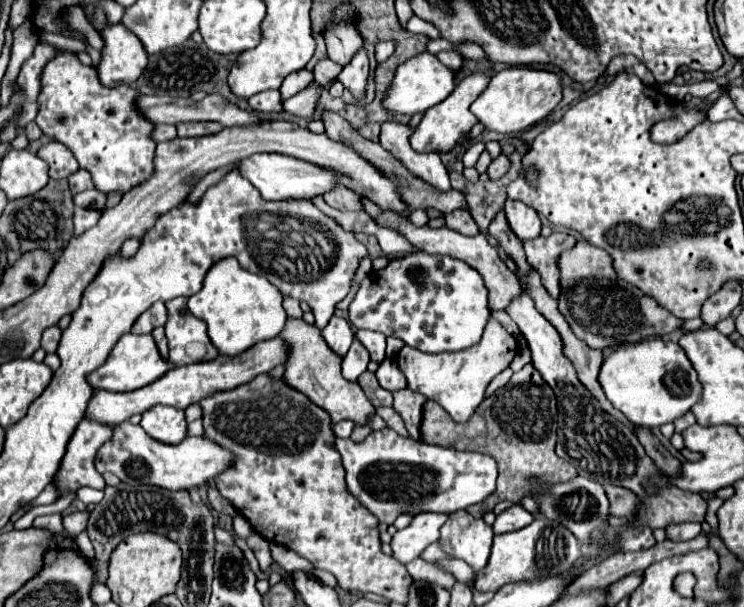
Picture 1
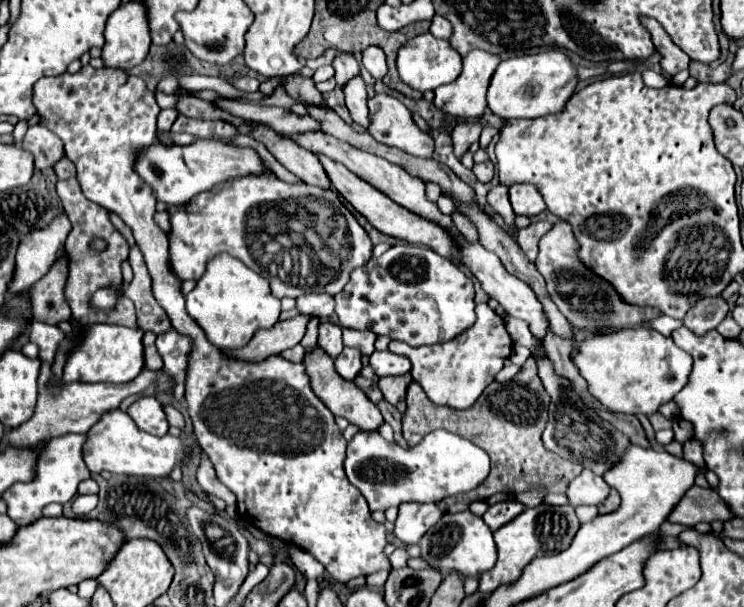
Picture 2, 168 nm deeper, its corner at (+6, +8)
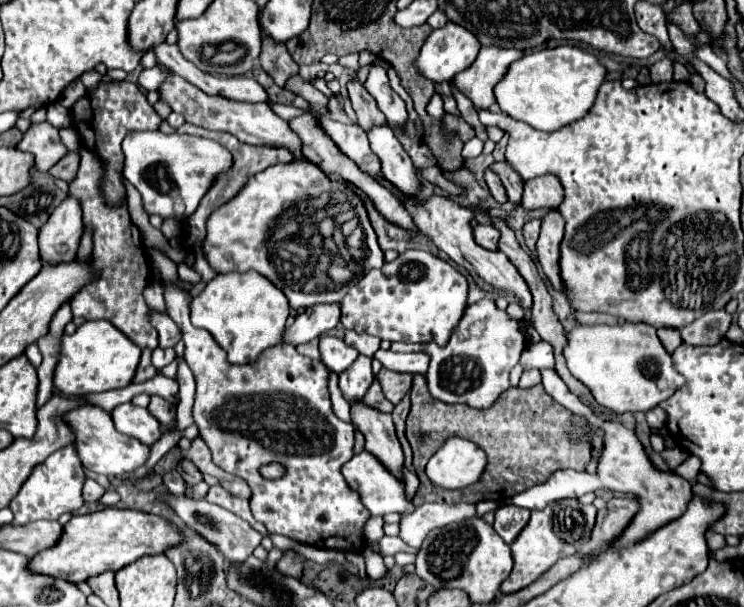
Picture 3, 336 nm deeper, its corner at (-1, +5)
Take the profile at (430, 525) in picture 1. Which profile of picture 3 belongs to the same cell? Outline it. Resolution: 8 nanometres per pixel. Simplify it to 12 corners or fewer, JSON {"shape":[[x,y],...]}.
{"shape":[[422,504],[400,520],[400,538],[420,548],[434,528],[476,514],[474,504]]}

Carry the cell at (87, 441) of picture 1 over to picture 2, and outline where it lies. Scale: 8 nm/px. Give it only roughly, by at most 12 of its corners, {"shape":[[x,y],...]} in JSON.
{"shape":[[85,435],[51,439],[35,479],[3,493],[21,527],[49,503],[67,503],[91,477],[81,457]]}

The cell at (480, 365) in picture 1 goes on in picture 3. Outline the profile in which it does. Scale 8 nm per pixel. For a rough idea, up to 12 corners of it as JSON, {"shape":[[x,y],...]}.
{"shape":[[484,298],[446,346],[424,352],[430,394],[490,408],[526,342],[520,322]]}

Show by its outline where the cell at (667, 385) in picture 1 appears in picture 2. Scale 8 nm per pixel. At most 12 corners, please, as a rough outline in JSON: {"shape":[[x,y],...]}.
{"shape":[[649,327],[587,335],[571,361],[609,411],[653,415],[691,357]]}

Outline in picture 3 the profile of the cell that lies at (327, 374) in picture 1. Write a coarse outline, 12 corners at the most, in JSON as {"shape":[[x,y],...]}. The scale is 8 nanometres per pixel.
{"shape":[[352,402],[366,450],[400,476],[404,454],[390,414]]}

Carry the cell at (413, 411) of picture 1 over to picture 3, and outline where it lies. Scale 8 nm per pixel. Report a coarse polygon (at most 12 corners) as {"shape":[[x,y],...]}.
{"shape":[[382,368],[376,378],[384,396],[398,404],[408,394],[412,376]]}

